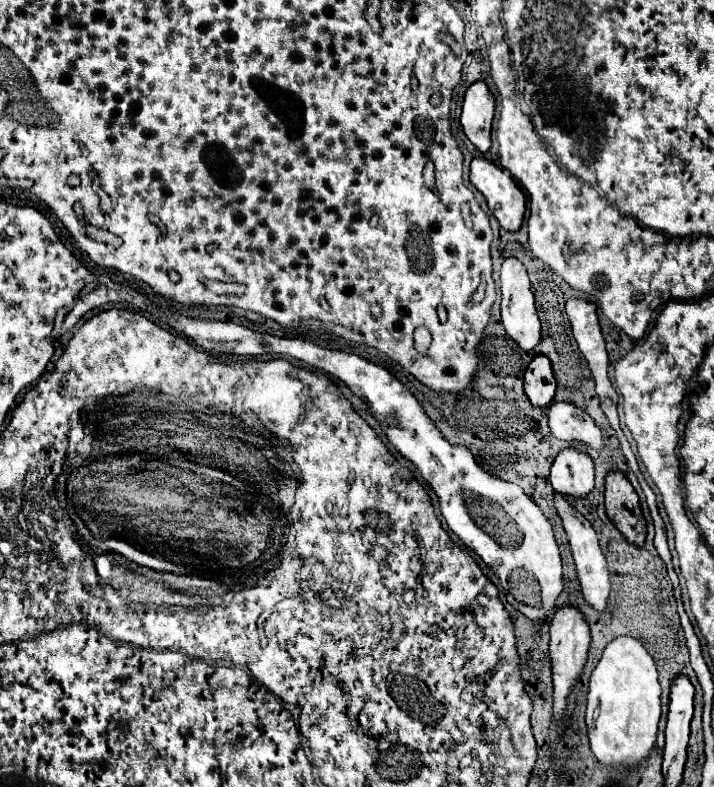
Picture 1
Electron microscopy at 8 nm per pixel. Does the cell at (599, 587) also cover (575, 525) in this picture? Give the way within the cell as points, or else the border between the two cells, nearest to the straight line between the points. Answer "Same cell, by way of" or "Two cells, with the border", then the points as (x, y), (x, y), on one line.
Same cell, by way of (586, 557)

